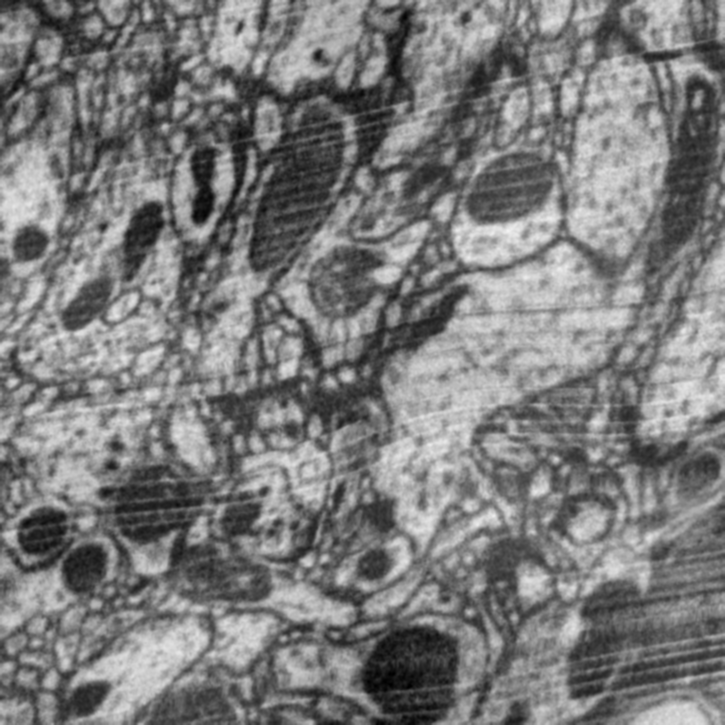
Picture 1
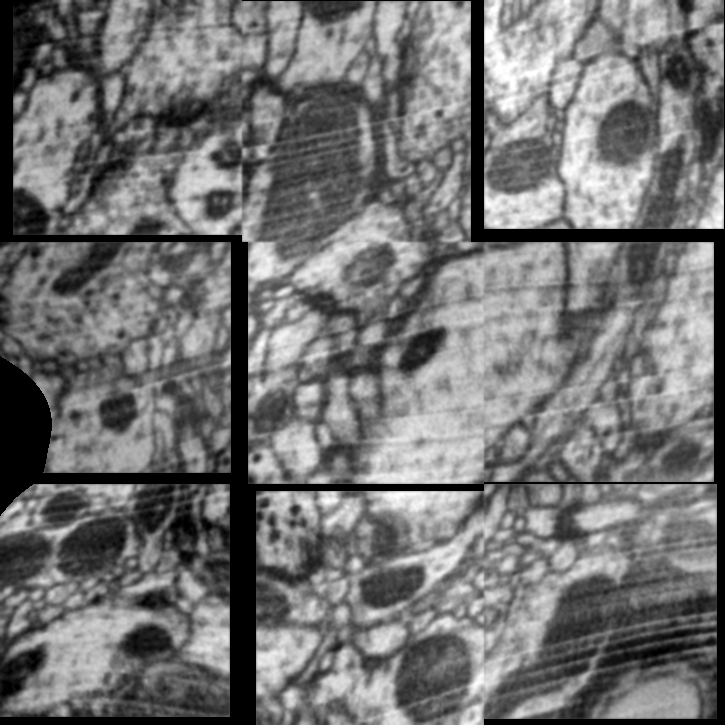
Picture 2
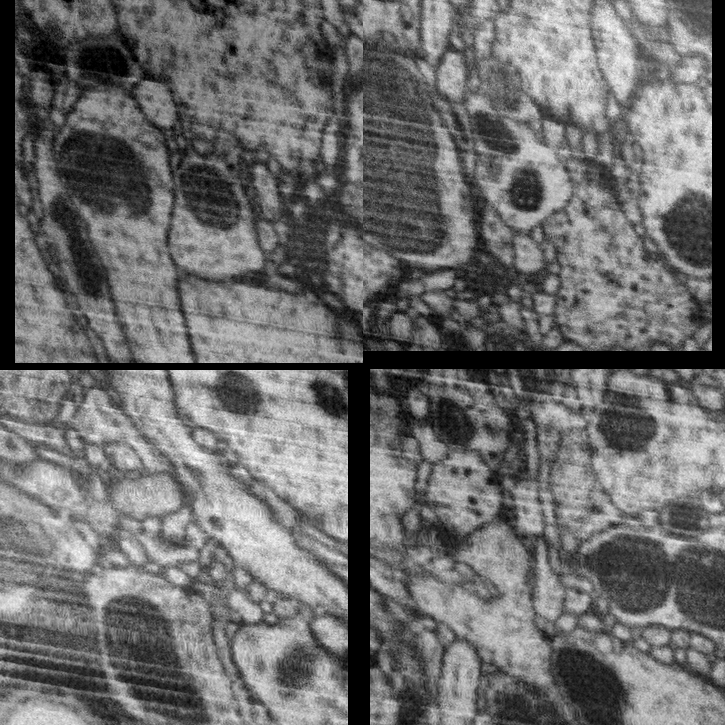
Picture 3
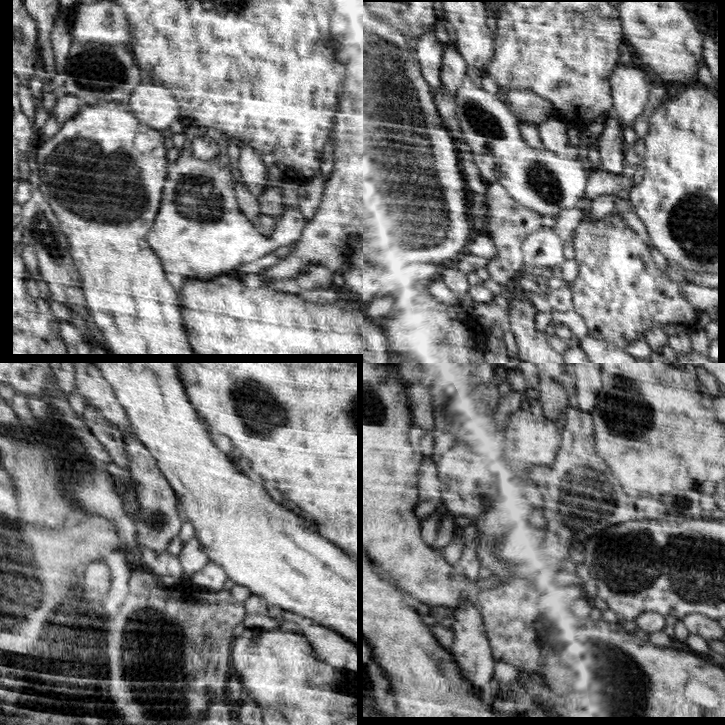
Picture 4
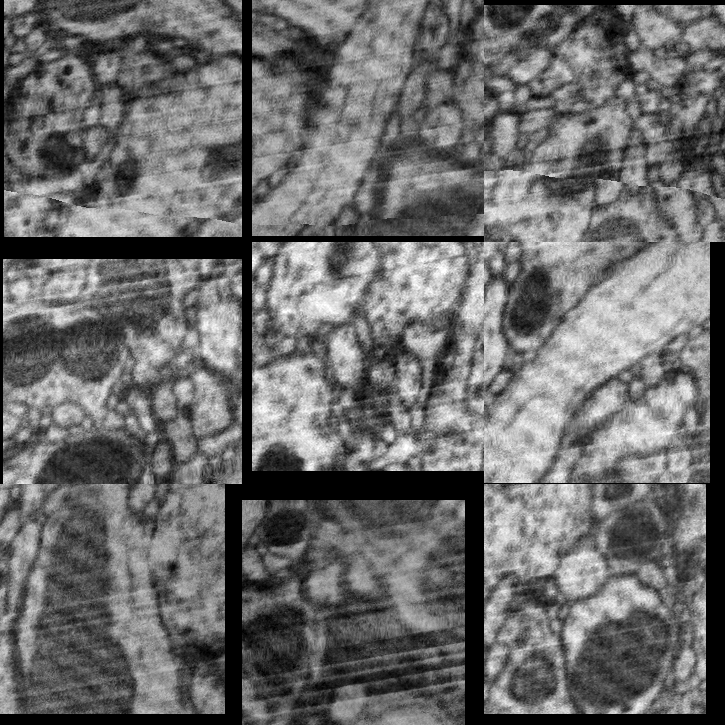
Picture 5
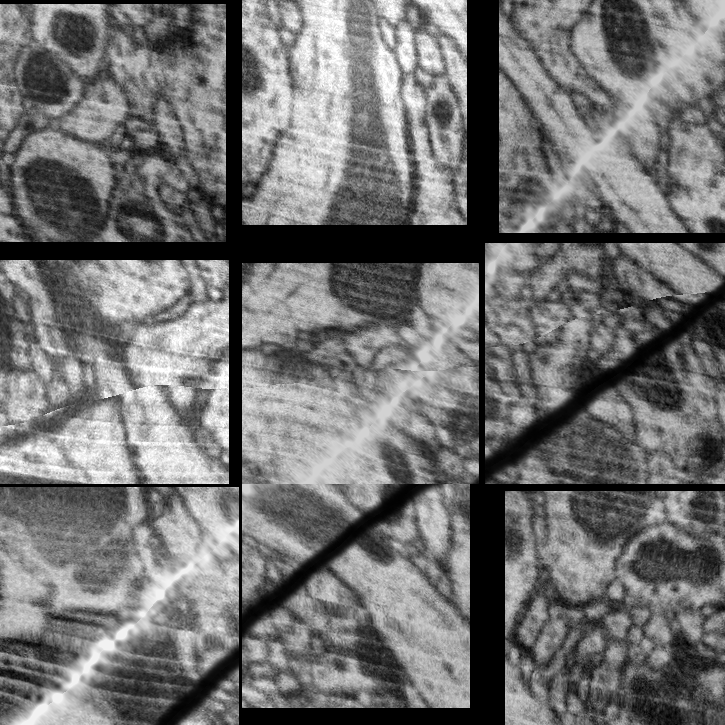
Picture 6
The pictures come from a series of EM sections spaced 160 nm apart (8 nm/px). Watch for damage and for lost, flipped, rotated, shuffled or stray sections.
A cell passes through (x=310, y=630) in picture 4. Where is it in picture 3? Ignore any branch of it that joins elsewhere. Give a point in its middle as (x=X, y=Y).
(x=334, y=634)

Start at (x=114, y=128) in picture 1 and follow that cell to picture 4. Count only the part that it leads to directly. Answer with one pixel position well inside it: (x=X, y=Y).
(x=555, y=38)

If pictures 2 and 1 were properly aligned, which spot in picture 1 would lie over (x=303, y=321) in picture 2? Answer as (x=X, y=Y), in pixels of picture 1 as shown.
(x=295, y=334)

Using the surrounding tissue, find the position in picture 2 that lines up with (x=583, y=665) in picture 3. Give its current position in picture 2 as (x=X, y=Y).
(x=130, y=635)

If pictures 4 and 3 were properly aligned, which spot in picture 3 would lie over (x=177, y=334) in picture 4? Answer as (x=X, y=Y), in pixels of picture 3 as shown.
(x=187, y=341)

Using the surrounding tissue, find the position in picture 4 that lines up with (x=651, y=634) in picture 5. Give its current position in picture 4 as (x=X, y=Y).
(x=68, y=163)

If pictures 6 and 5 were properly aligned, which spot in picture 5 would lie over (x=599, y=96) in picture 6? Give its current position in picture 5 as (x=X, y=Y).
(x=371, y=317)

